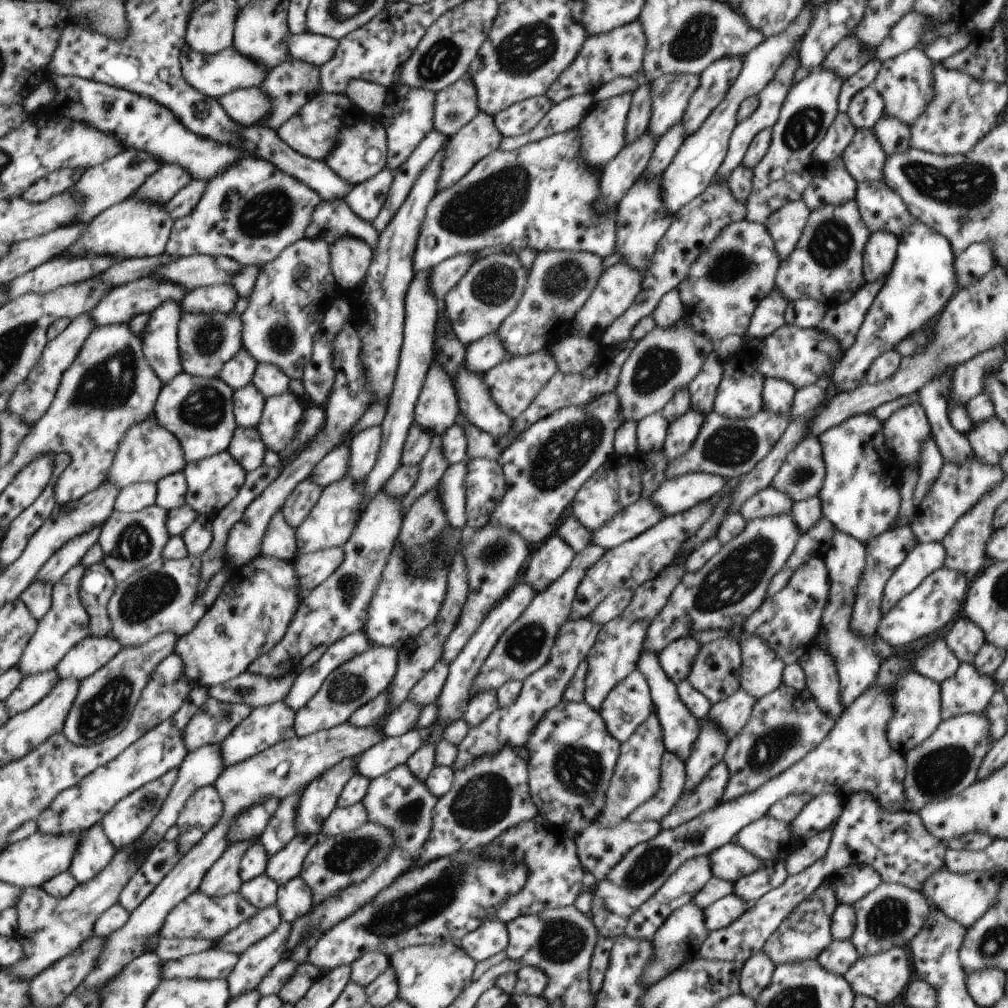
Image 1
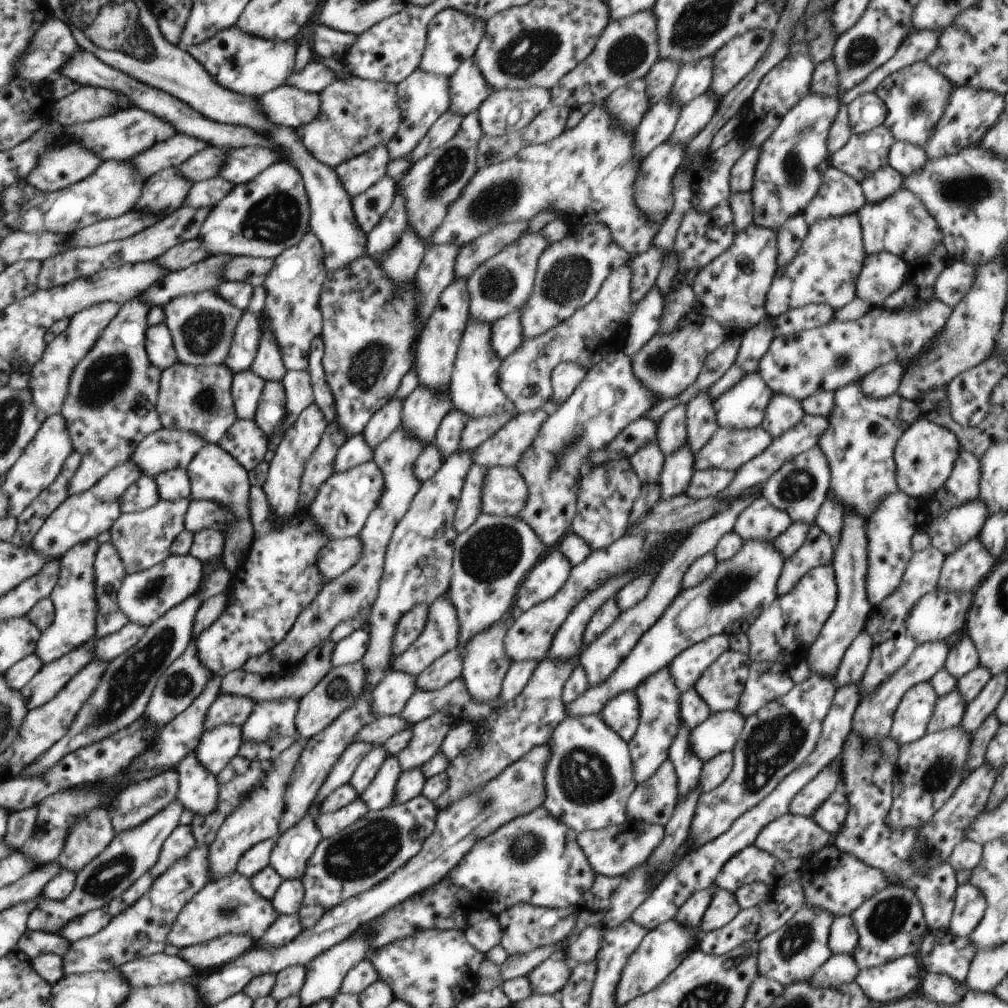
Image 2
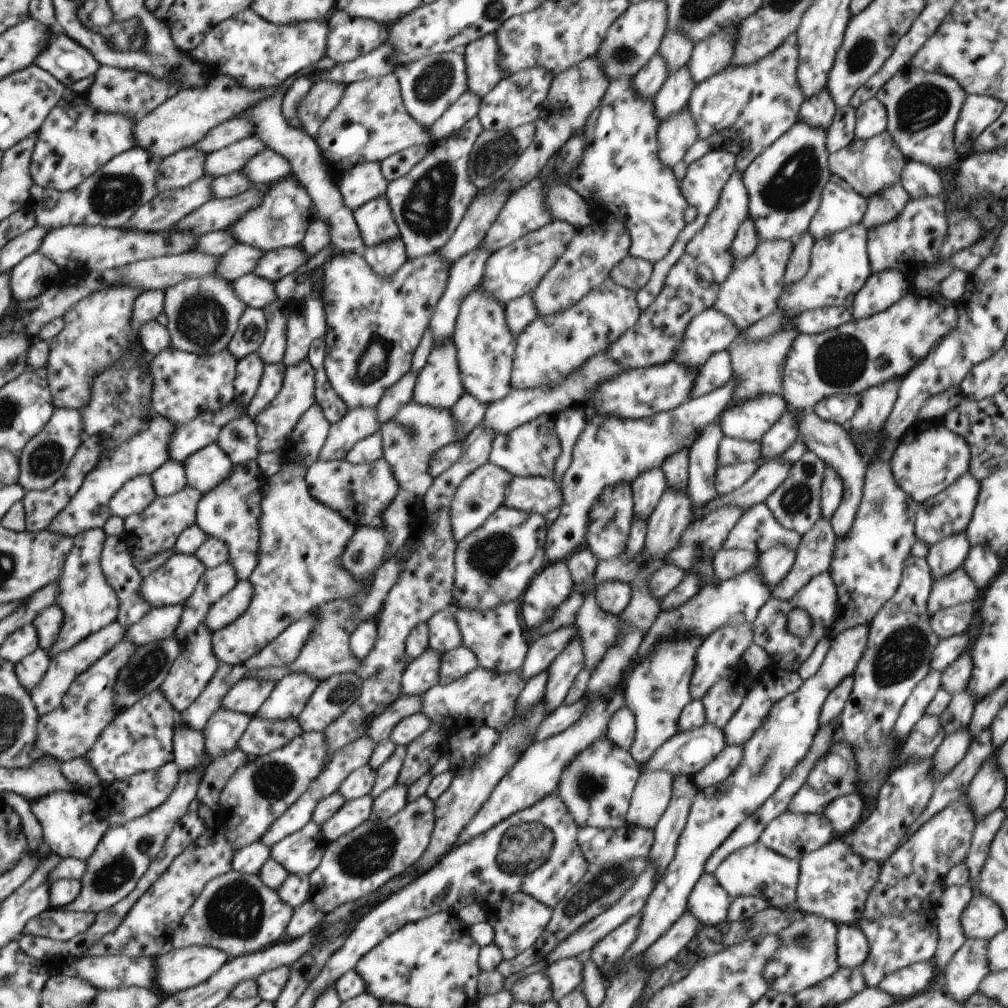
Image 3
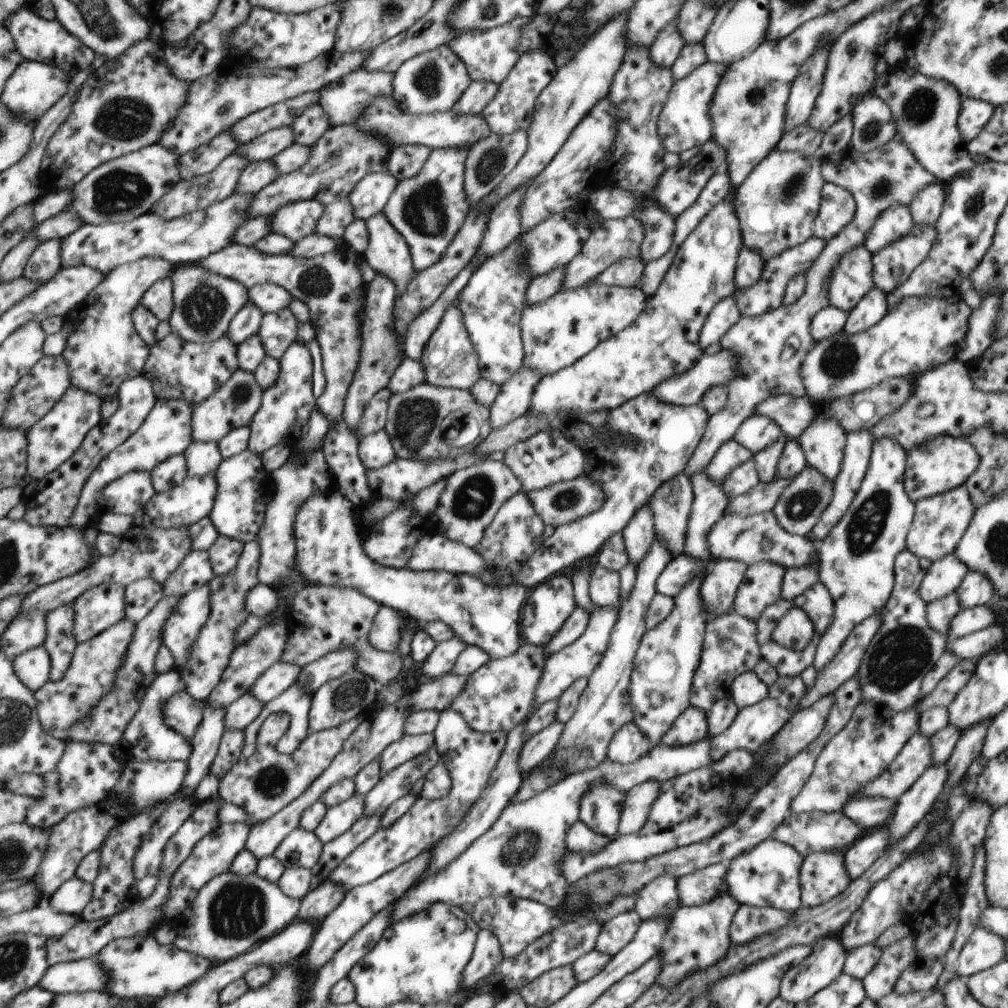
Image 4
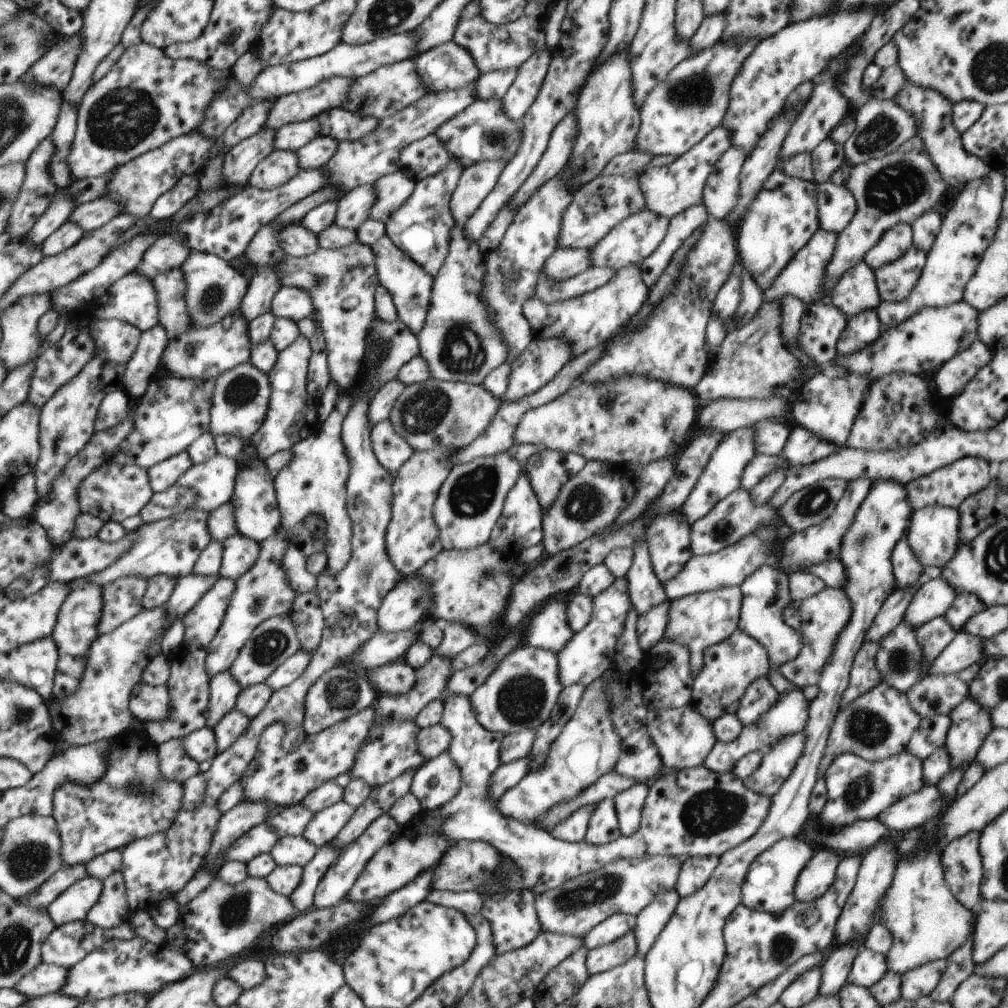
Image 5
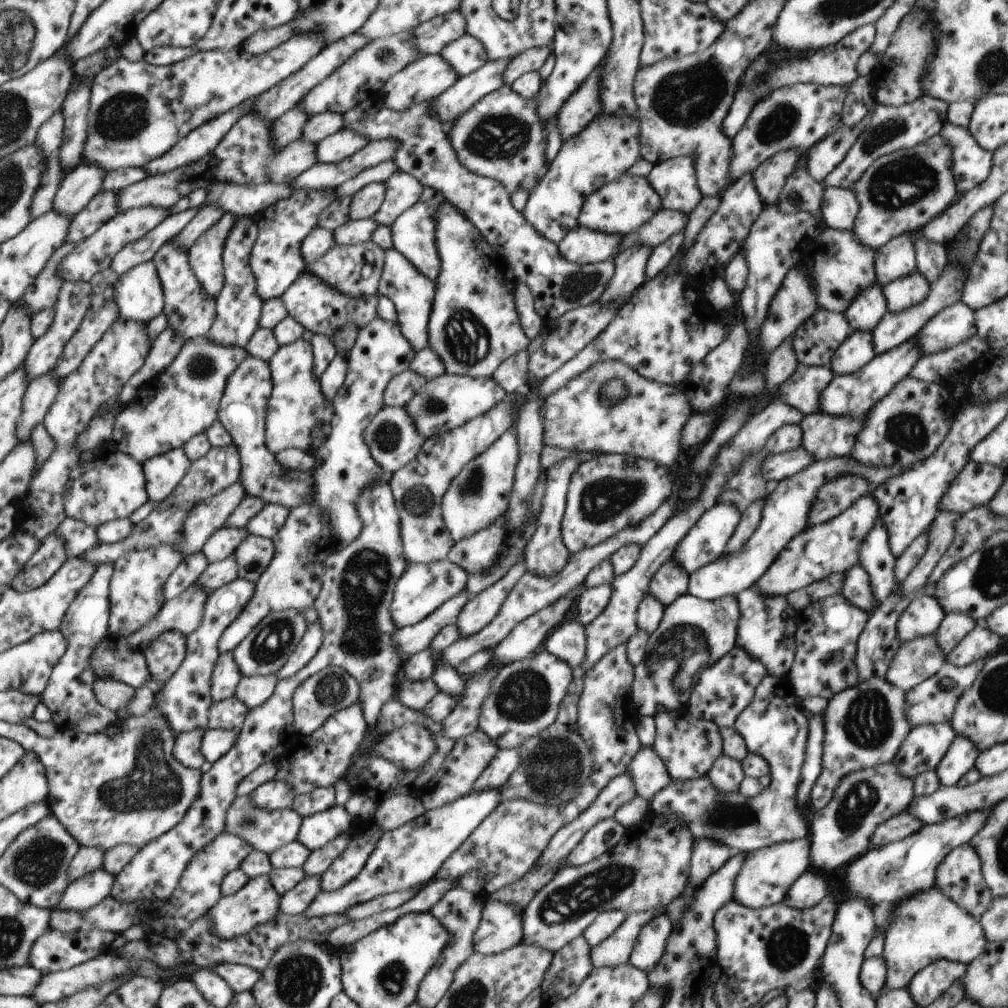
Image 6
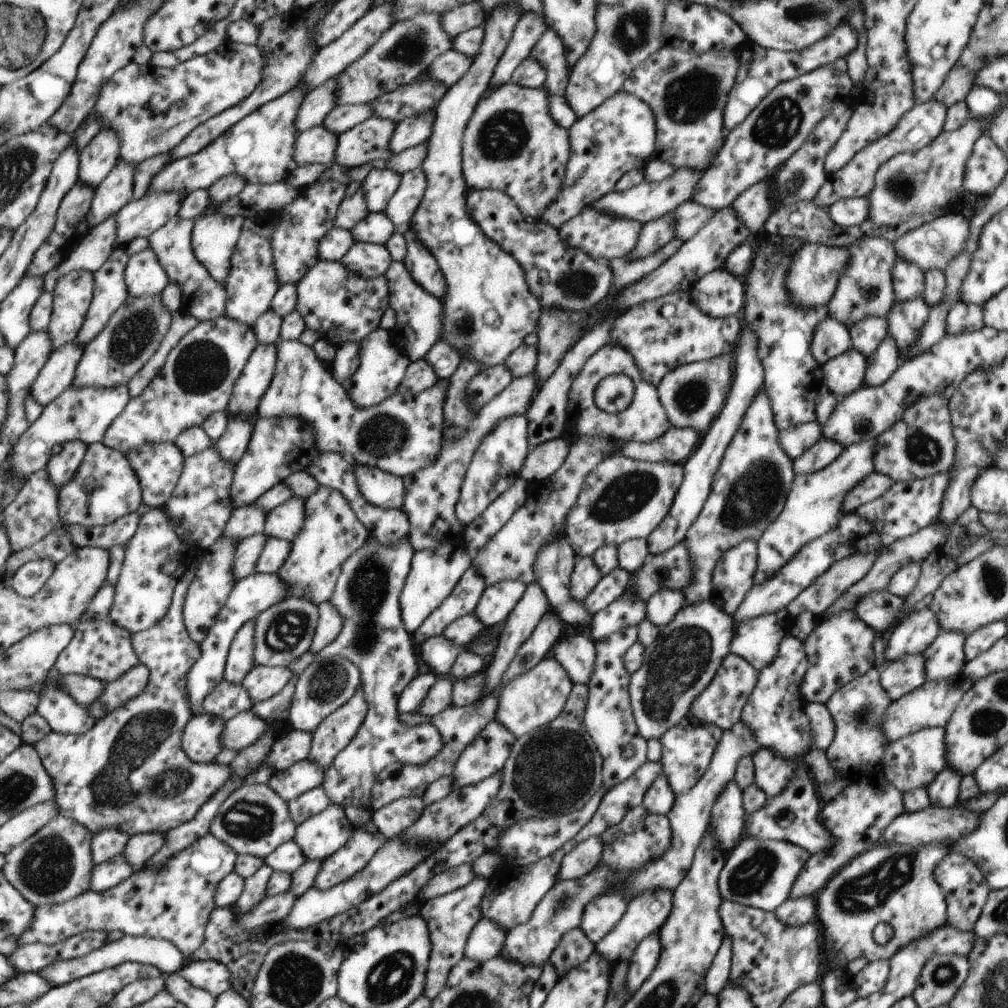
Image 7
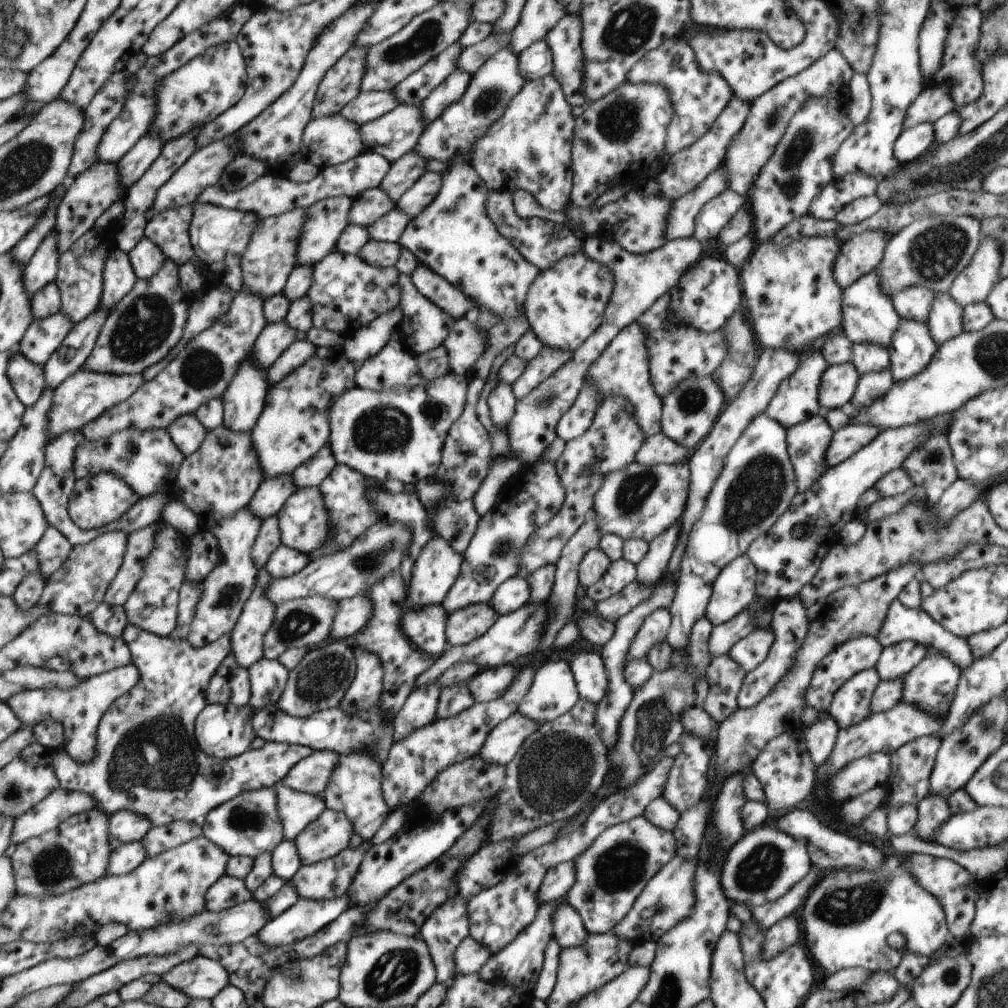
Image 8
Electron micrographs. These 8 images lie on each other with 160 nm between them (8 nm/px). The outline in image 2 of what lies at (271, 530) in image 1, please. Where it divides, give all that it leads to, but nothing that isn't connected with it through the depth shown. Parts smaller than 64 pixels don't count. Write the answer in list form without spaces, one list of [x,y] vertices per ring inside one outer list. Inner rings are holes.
[[[316,403],[309,404],[308,408],[305,408],[285,430],[280,444],[273,451],[272,460],[269,462],[269,471],[262,488],[268,497],[271,509],[282,520],[298,512],[301,476],[307,460],[316,450],[325,428],[328,426],[328,420],[329,417],[323,414]]]

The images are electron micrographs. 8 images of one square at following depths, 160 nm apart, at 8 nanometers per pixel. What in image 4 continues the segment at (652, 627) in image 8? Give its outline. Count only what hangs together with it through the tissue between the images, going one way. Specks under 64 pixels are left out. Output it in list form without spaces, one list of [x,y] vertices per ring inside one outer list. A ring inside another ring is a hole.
[[[683,472],[662,484],[649,500],[655,538],[672,559],[684,553],[687,545],[686,531],[693,500],[691,478]]]

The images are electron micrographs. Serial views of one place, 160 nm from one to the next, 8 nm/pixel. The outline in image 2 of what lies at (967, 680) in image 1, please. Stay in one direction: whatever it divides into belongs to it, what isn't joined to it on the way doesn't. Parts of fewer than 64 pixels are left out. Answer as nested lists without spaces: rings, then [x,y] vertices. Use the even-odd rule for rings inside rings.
[[[957,686],[948,695],[938,698],[932,718],[929,718],[925,735],[958,727],[965,715],[967,704],[962,700]]]

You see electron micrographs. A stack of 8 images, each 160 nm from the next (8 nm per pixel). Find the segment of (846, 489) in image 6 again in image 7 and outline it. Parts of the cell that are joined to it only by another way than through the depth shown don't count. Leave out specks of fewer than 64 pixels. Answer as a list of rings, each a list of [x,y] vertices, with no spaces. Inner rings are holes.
[[[872,473],[860,485],[856,485],[843,504],[843,514],[854,512],[860,505],[879,499],[895,483],[891,476]]]

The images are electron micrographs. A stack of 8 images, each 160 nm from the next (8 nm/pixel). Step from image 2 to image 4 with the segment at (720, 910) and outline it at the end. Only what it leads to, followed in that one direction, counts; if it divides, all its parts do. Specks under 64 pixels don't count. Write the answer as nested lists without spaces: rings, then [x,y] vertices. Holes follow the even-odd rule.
[[[711,864],[705,869],[691,872],[677,878],[677,891],[682,907],[693,907],[712,900],[724,890],[727,866]]]

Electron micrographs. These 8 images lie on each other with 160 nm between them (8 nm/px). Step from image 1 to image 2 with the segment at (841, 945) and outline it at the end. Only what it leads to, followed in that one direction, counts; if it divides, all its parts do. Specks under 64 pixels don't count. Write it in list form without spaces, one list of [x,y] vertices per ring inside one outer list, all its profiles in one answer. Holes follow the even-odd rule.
[[[837,954],[832,955],[814,973],[808,981],[814,988],[837,989],[843,984],[850,984],[855,980],[860,969],[854,960],[853,955]]]

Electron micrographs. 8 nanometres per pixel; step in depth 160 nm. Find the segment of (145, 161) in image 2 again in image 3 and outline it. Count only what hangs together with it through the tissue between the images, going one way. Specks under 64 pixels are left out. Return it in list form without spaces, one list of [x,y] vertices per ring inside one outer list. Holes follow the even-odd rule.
[[[240,115],[215,126],[194,146],[205,153],[211,153],[250,137],[254,132],[255,126],[253,122],[248,117]]]

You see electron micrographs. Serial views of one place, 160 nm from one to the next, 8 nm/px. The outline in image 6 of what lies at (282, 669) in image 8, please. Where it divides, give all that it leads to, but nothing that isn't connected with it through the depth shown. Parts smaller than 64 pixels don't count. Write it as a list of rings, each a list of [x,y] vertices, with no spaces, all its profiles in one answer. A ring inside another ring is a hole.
[[[276,673],[264,676],[242,676],[237,684],[235,695],[249,709],[259,707],[272,696],[278,681]]]

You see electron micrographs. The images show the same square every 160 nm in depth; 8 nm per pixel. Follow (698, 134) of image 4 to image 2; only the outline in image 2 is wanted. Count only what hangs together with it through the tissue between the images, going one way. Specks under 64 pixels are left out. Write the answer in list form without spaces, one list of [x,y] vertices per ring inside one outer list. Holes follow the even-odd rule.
[[[664,141],[641,160],[639,176],[636,179],[635,186],[635,203],[647,219],[658,223],[660,226],[666,220],[667,214],[673,205],[671,180],[683,162],[684,154],[685,147],[681,144]]]

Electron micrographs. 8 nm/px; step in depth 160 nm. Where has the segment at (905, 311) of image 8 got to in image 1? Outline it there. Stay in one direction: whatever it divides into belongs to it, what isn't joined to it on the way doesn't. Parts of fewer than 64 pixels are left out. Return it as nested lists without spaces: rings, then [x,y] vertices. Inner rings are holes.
[[[855,128],[852,142],[846,146],[841,160],[848,173],[857,182],[862,180],[883,181],[882,168],[886,162],[884,150],[880,147],[873,130]]]

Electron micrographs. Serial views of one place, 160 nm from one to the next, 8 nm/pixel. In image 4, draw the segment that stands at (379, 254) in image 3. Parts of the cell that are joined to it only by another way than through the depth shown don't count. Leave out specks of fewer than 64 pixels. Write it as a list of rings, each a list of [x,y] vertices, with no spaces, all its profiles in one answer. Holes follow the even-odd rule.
[[[376,273],[376,278],[367,286],[365,292],[366,302],[363,308],[362,324],[364,329],[361,334],[362,344],[359,356],[359,363],[355,370],[353,381],[350,383],[345,407],[342,413],[342,420],[345,421],[350,432],[354,436],[359,432],[359,424],[363,417],[365,406],[370,399],[378,392],[389,386],[390,379],[402,359],[405,352],[401,351],[399,336],[393,331],[395,328],[395,299],[397,298],[396,287],[393,282],[384,275]]]

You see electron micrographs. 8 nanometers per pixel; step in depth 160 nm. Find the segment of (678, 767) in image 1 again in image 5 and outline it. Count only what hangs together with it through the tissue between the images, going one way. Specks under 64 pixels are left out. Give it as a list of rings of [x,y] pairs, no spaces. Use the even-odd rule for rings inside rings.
[[[634,783],[613,798],[622,836],[634,834],[640,828],[641,814],[648,791],[649,786]]]

